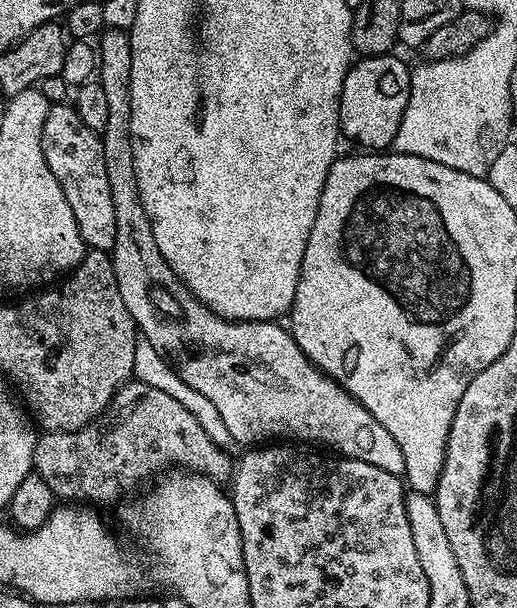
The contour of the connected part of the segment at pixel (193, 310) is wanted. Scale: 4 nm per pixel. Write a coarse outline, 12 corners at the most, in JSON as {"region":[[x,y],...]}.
{"region":[[99,34],[112,270],[139,336],[237,446],[313,441],[403,478],[382,427],[276,321],[174,275],[134,175],[128,34]]}

